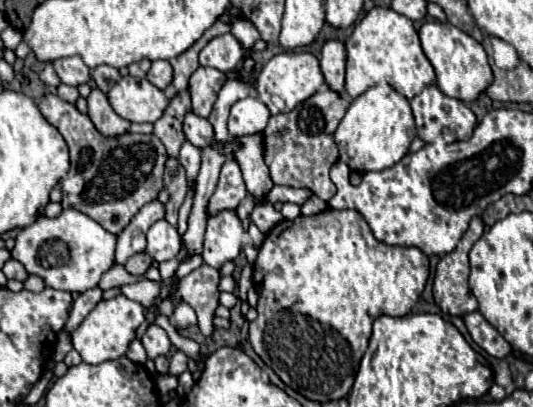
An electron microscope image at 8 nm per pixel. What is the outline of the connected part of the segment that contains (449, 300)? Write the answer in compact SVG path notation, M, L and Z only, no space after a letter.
M474 217L470 221L470 227L468 231L464 233L462 241L456 245L456 249L444 257L440 257L440 263L436 267L436 275L434 275L434 301L436 305L448 313L448 315L458 315L458 317L464 317L472 311L478 309L478 301L476 297L470 293L470 287L468 287L468 275L470 275L470 263L468 263L468 251L472 249L472 245L482 237L482 231L484 231L484 223L480 217Z

